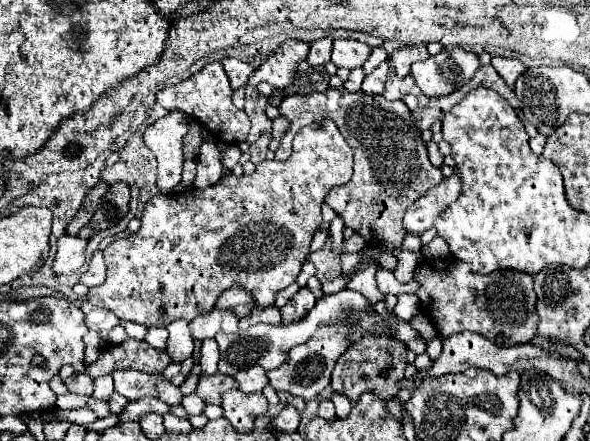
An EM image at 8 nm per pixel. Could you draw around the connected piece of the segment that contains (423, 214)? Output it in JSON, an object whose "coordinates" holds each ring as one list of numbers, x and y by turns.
{"coordinates":[[452,175,446,177,440,185,428,189,418,201,414,201,406,215,404,227,408,233,424,233,432,227,434,219,456,199,460,197,460,177]]}

